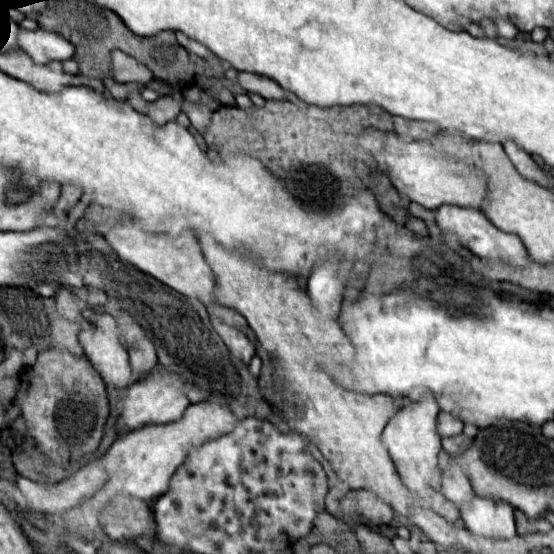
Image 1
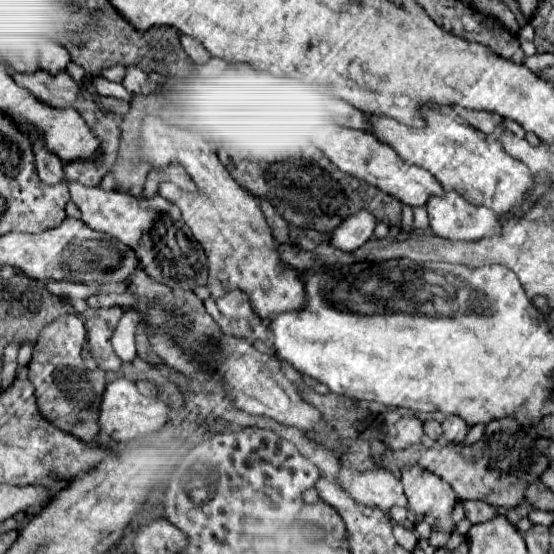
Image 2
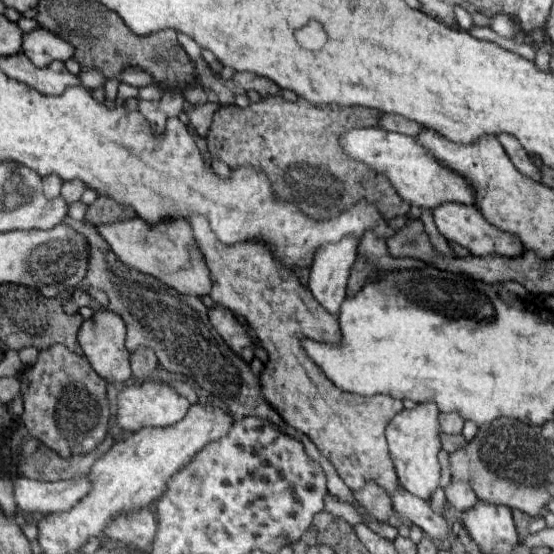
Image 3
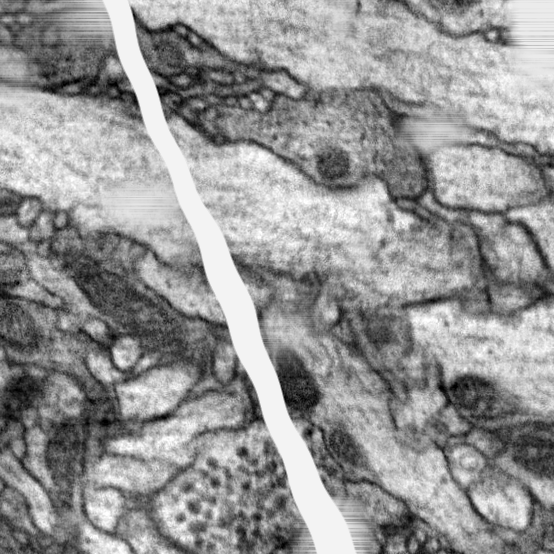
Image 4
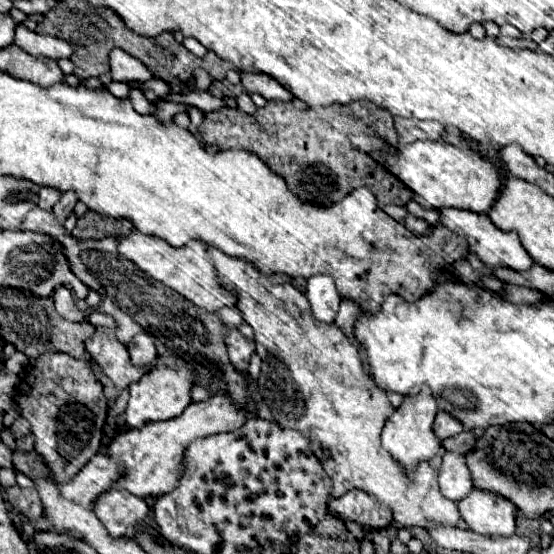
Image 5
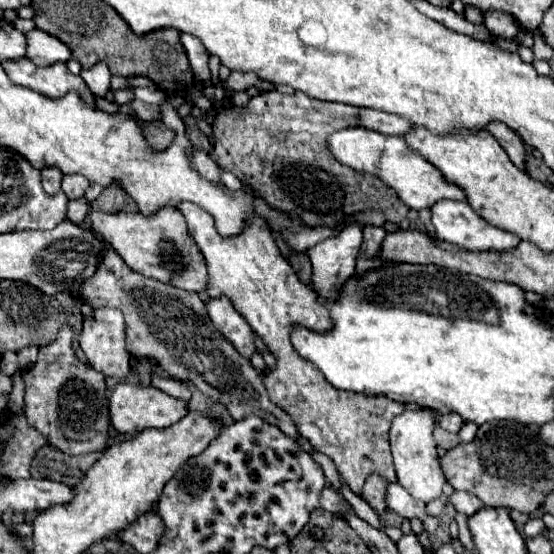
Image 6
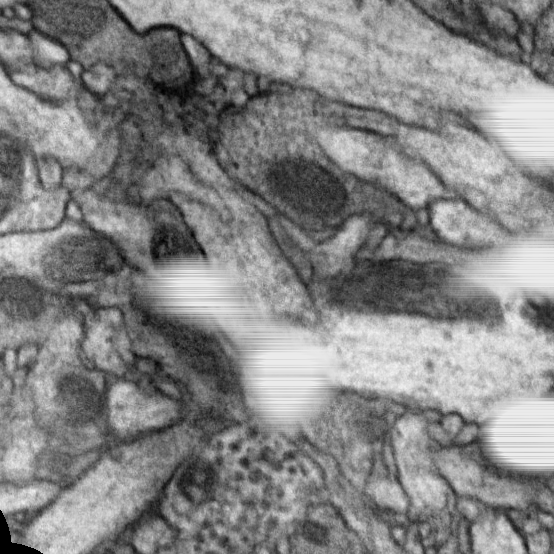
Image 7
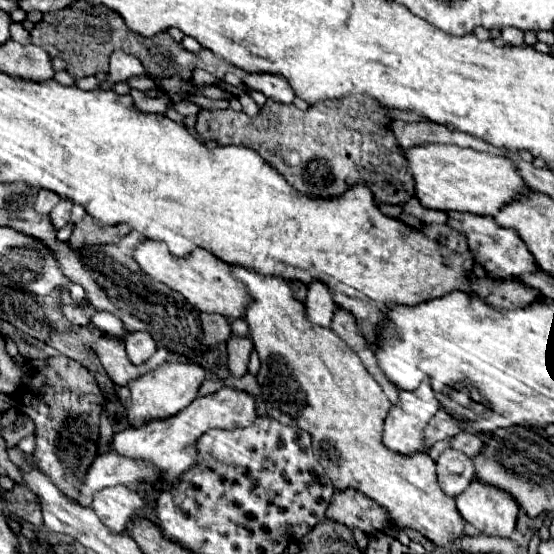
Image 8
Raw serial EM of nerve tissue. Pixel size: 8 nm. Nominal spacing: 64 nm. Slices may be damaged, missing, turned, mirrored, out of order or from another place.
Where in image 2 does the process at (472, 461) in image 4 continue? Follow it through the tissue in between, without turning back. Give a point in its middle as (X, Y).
(477, 512)

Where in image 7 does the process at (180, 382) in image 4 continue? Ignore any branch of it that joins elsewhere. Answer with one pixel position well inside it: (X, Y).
(129, 412)

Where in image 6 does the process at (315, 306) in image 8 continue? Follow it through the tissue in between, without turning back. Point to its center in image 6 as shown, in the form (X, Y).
(334, 259)

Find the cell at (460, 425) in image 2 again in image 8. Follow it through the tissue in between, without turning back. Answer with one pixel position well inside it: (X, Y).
(442, 427)

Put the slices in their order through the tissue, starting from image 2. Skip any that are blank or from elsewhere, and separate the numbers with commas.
2, 7, 6, 3, 1, 5, 8, 4

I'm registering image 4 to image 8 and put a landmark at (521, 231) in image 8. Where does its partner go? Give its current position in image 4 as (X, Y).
(528, 228)

